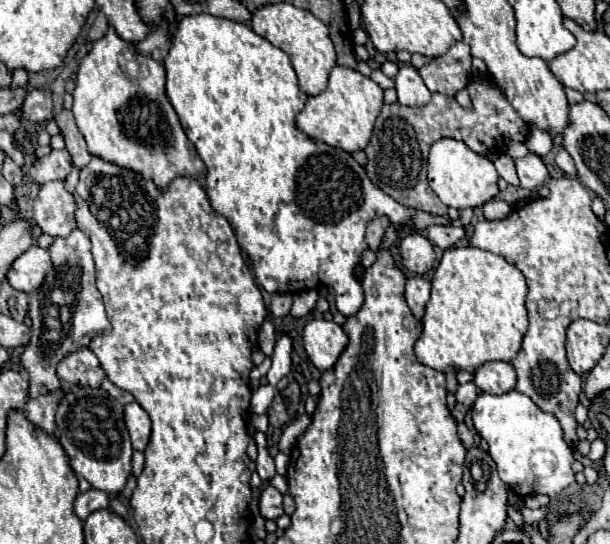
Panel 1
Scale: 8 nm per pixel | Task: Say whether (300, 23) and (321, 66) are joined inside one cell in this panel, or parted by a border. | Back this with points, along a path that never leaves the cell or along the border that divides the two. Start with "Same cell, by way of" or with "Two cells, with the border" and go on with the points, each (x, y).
Same cell, by way of (307, 48), (321, 59)

